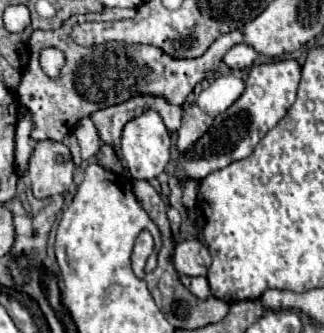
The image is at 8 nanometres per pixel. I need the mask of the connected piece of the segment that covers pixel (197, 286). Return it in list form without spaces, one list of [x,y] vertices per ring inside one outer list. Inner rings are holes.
[[[180,276],[182,284],[194,294],[198,296],[200,300],[206,300],[206,298],[212,298],[212,292],[210,292],[210,286],[208,286],[208,280],[204,276],[198,276],[198,278],[190,278],[190,276]]]

